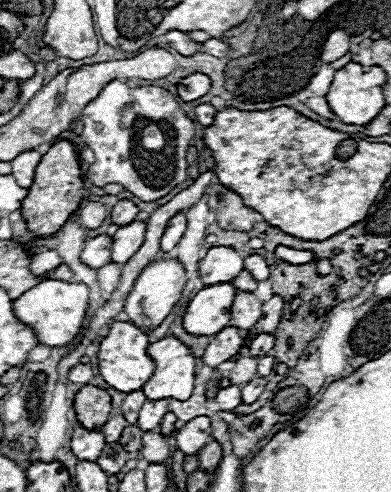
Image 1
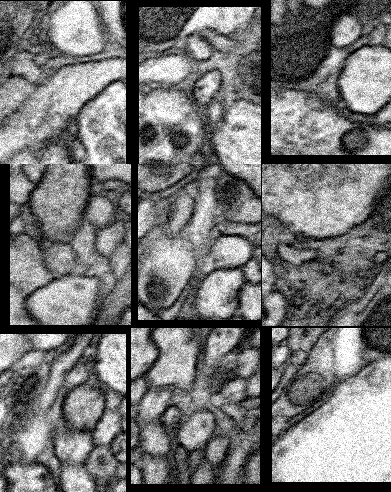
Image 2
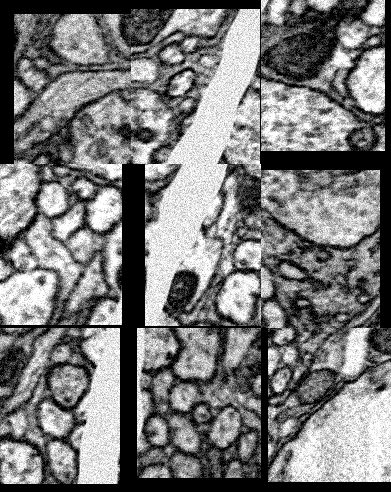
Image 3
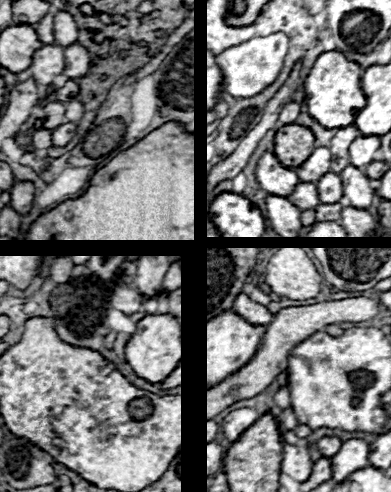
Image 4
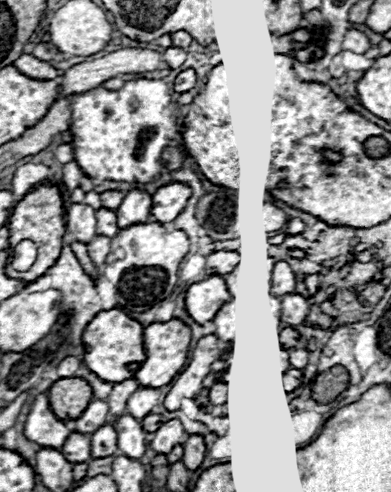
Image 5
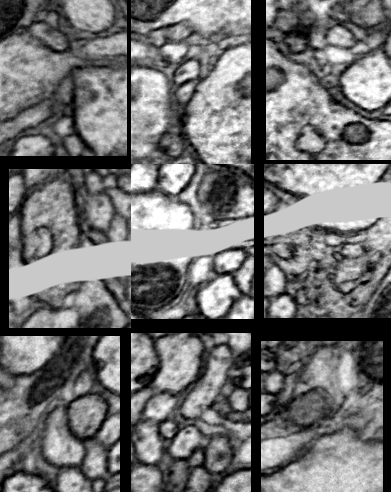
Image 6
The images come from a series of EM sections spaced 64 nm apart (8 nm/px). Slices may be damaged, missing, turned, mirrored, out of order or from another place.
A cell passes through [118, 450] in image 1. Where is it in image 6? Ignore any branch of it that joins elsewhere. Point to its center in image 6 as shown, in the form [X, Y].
[95, 463]

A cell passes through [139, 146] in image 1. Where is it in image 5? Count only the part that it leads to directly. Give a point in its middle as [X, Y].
[119, 136]

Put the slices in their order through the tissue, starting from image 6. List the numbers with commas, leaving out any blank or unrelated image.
6, 5, 4, 3, 2, 1

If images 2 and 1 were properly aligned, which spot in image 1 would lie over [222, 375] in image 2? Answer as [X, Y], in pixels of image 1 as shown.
[220, 381]

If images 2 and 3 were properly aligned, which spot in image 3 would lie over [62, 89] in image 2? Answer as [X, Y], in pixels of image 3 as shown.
[57, 94]

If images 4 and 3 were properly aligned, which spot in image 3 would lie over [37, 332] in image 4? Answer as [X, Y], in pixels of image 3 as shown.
[255, 90]

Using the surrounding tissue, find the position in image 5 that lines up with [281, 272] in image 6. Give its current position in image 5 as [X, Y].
[292, 271]

